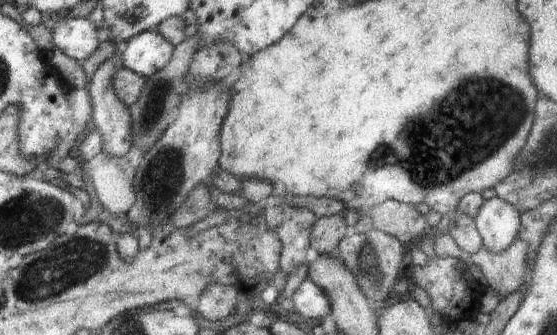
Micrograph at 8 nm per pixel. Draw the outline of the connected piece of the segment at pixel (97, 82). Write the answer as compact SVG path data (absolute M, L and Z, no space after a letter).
M123 44L115 48L115 52L97 68L89 84L93 122L96 129L103 134L104 152L113 158L125 156L132 147L129 107L118 95L113 83L113 74L121 66L121 54L123 54Z

